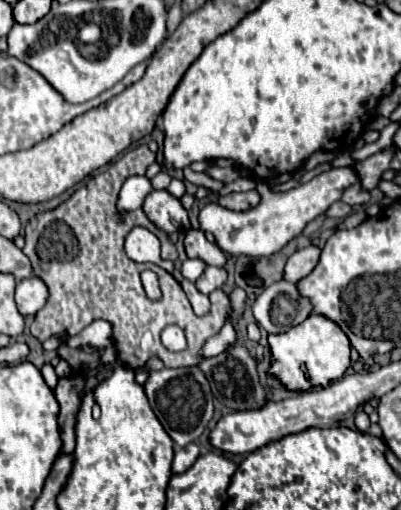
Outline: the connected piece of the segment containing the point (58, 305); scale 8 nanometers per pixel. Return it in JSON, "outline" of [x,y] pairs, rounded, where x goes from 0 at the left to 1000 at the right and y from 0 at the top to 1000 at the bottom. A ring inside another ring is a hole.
{"outline":[[[364,284],[324,292],[299,312],[289,312],[264,335],[249,335],[229,351],[219,351],[214,363],[190,371],[180,386],[150,398],[140,410],[90,418],[70,433],[60,449],[65,480],[55,492],[75,508],[85,539],[95,539],[125,571],[115,598],[85,618],[85,629],[75,637],[75,653],[95,669],[115,669],[140,657],[190,661],[229,629],[254,625],[279,637],[279,669],[294,692],[294,708],[309,720],[339,727],[359,720],[379,700],[404,704],[414,720],[489,716],[494,704],[484,700],[484,692],[504,680],[504,673],[519,661],[539,657],[559,641],[574,590],[554,567],[524,575],[529,606],[514,618],[494,622],[484,618],[464,575],[424,535],[414,535],[399,520],[334,516],[309,496],[309,465],[329,445],[349,441],[369,445],[369,453],[379,453],[399,469],[404,508],[434,512],[444,504],[439,484],[399,449],[389,449],[364,429],[354,410],[299,418],[289,406],[294,375],[309,351],[324,343],[359,343],[369,324],[384,320],[384,312],[384,300]],[[364,527],[384,531],[399,547],[399,590],[369,590],[359,571],[344,563],[344,539]],[[419,637],[444,637],[464,653],[469,688],[424,692],[404,680],[399,653]]]}

